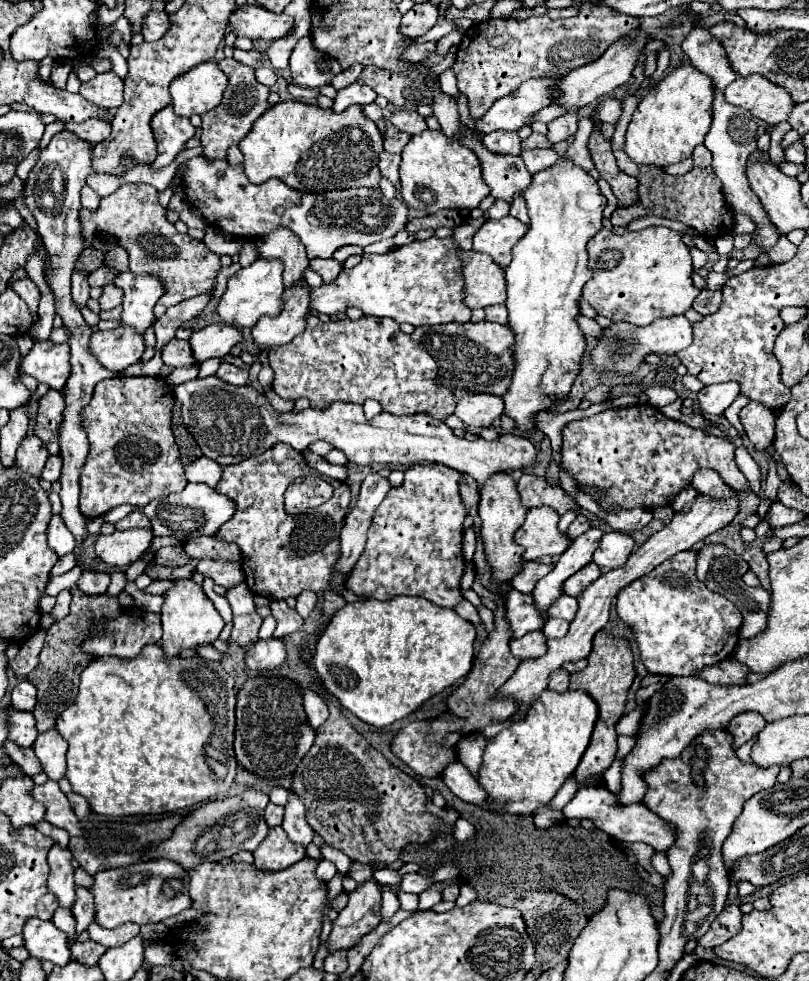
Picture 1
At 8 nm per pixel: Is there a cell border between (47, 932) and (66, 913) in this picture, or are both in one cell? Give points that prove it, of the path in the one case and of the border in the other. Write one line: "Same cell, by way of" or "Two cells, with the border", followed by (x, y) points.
Two cells, with the border (52, 921), (62, 932), (65, 932), (65, 935), (68, 935), (69, 943), (71, 943)

